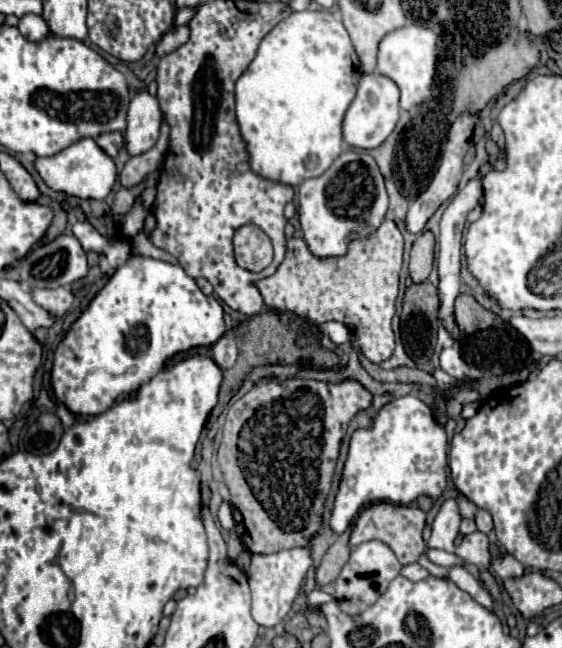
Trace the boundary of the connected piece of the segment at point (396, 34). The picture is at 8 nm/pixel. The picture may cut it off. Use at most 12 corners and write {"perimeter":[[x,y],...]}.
{"perimeter":[[403,26],[379,44],[377,70],[401,108],[433,100],[441,34]]}

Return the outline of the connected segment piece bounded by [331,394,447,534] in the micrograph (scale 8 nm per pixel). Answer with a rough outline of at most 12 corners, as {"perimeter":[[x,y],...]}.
{"perimeter":[[417,396],[351,436],[331,512],[447,486],[447,434]]}

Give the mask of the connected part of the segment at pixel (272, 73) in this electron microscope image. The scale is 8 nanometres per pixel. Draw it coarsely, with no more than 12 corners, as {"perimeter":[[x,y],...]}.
{"perimeter":[[329,10],[291,12],[237,80],[255,174],[343,152],[361,62]]}

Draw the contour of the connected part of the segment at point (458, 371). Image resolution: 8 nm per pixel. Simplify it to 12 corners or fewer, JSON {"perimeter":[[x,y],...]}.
{"perimeter":[[457,348],[441,352],[441,368],[451,378],[465,378],[469,366]]}

